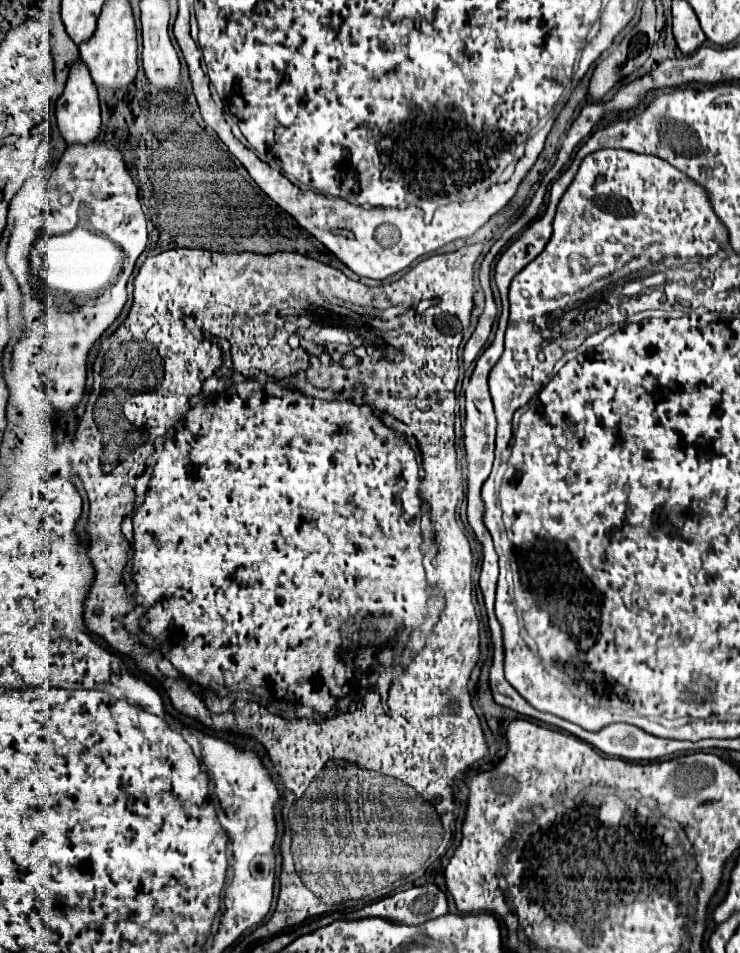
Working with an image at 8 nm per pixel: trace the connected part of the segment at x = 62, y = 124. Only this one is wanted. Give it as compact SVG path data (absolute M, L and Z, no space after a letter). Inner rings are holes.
M80 61L72 67L68 83L60 99L56 101L56 121L62 139L66 145L90 145L100 137L100 107L98 107L98 91L96 85L86 69L86 65Z

